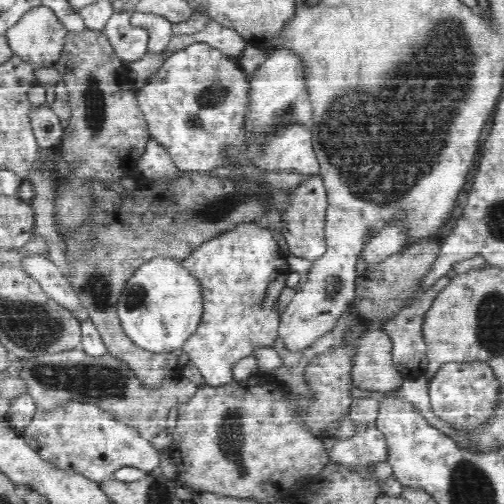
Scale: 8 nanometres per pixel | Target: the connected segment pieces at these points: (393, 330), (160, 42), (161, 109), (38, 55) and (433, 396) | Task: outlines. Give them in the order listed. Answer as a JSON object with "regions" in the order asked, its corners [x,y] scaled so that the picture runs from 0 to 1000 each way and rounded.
{"regions":[[[[889,548],[873,552],[849,575],[835,577],[833,587],[825,595],[812,599],[808,603],[810,611],[802,611],[798,619],[790,619],[790,623],[774,629],[762,643],[754,645],[756,653],[778,677],[780,722],[800,752],[829,750],[841,744],[845,730],[849,730],[851,714],[847,712],[847,687],[839,669],[839,639],[847,615],[861,603],[861,595],[887,562]]],[[[262,22],[262,46],[274,54],[294,58],[296,81],[294,99],[313,107],[333,91],[337,79],[343,79],[339,56],[343,44],[317,32],[312,26],[280,26]]],[[[393,83],[337,107],[312,143],[294,155],[288,171],[272,179],[272,200],[288,224],[300,274],[329,294],[357,339],[401,339],[458,353],[460,331],[444,325],[452,321],[452,313],[460,313],[460,306],[468,310],[488,298],[484,254],[488,218],[496,210],[492,183],[496,151],[478,137],[470,121],[415,87]]],[[[69,12],[12,62],[12,77],[32,111],[67,135],[117,133],[125,97],[125,75],[135,67],[133,56],[117,42],[113,28],[93,12]]],[[[956,716],[881,722],[855,750],[847,768],[861,821],[873,833],[889,837],[897,849],[919,855],[956,849],[972,833],[992,786],[992,758],[978,732]]]]}

